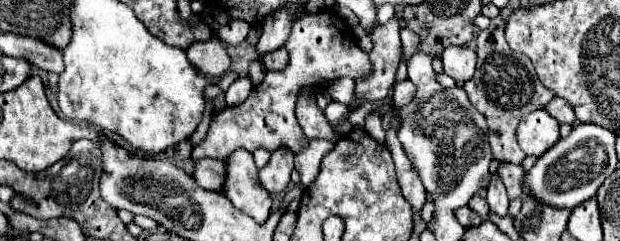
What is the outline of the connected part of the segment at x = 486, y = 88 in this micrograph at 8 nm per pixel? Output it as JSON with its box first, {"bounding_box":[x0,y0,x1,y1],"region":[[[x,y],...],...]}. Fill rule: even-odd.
{"bounding_box":[462,16,554,164],"region":[[[496,16],[492,18],[490,26],[476,36],[476,74],[462,88],[468,94],[472,106],[488,122],[488,140],[494,158],[510,164],[520,164],[526,154],[522,154],[516,142],[516,126],[522,116],[544,108],[554,98],[554,94],[546,86],[542,86],[530,58],[524,54],[516,54],[508,48],[504,28],[506,22],[500,16]]]}

